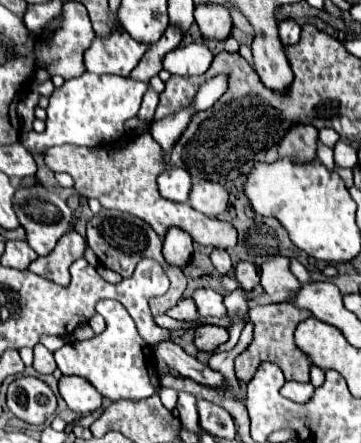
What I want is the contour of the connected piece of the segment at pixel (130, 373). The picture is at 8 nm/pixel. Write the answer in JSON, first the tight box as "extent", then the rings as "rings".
{"extent":[55,299,159,401],"rings":[[[111,299],[99,301],[96,311],[103,315],[107,323],[105,331],[89,341],[71,343],[55,351],[57,367],[61,369],[63,375],[77,375],[87,379],[91,385],[97,387],[97,391],[107,401],[121,401],[121,399],[139,401],[151,397],[159,387],[159,377],[155,373],[155,367],[151,365],[153,363],[151,347],[141,339],[133,319],[129,317],[129,313],[123,309],[119,301],[111,301]]]}

